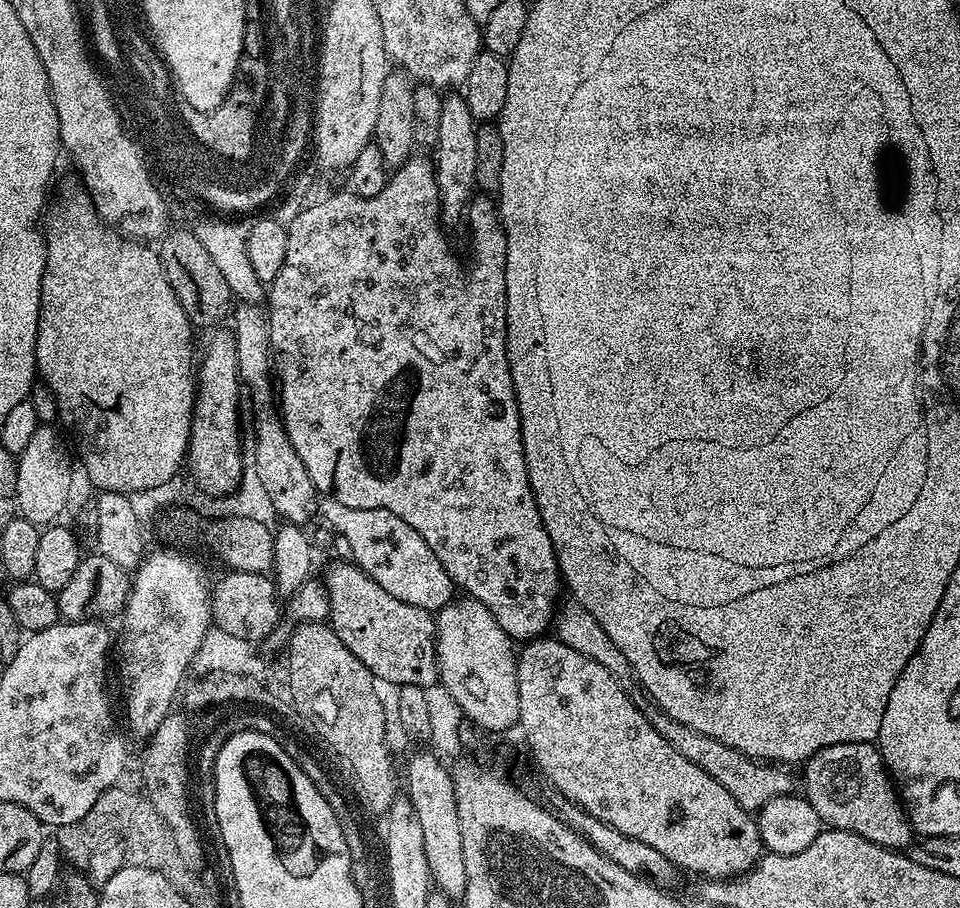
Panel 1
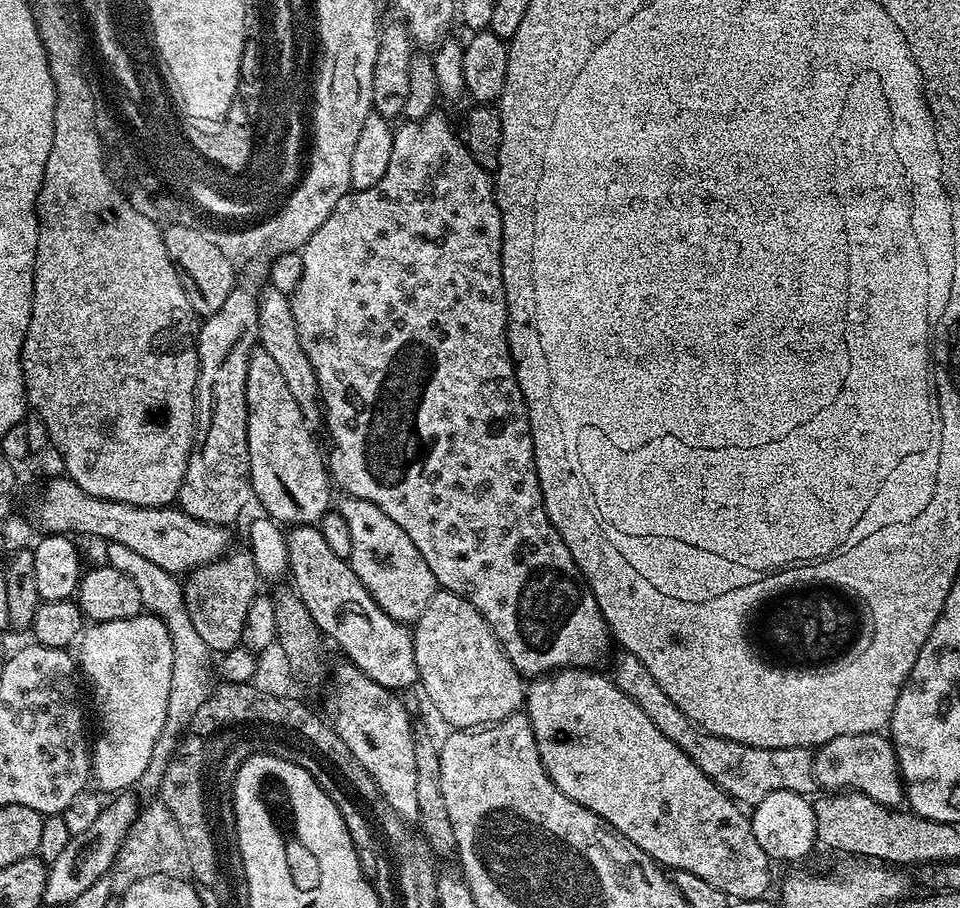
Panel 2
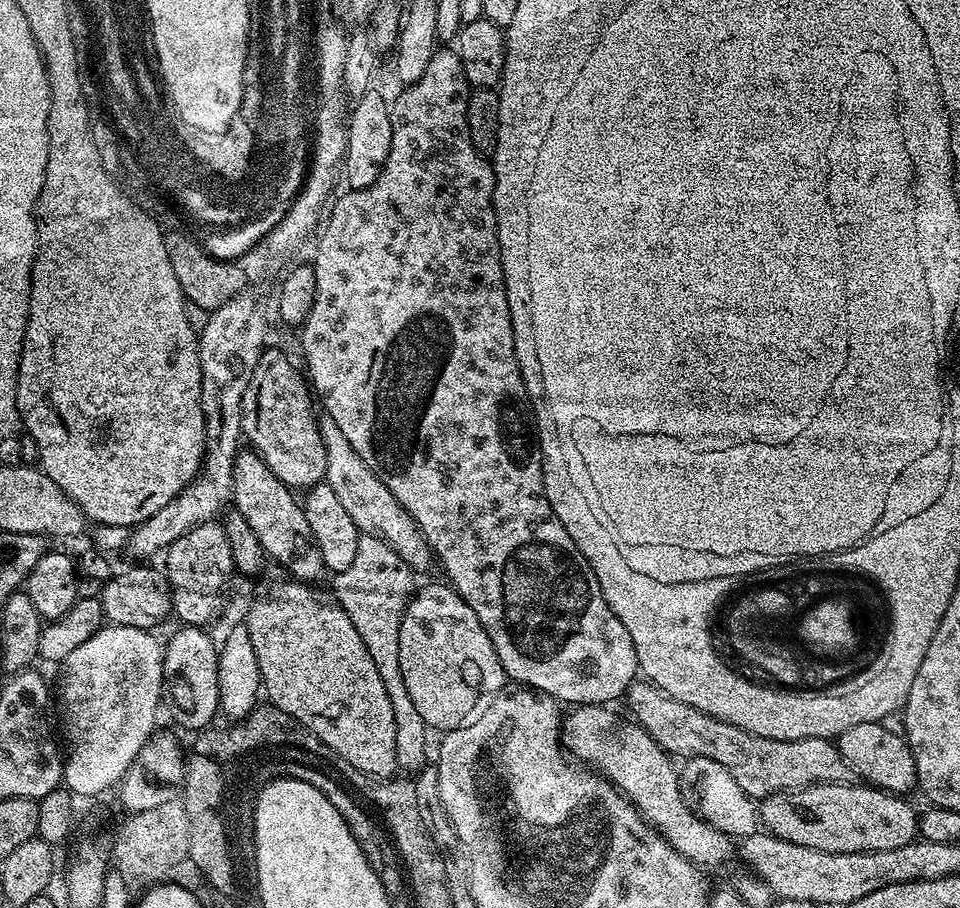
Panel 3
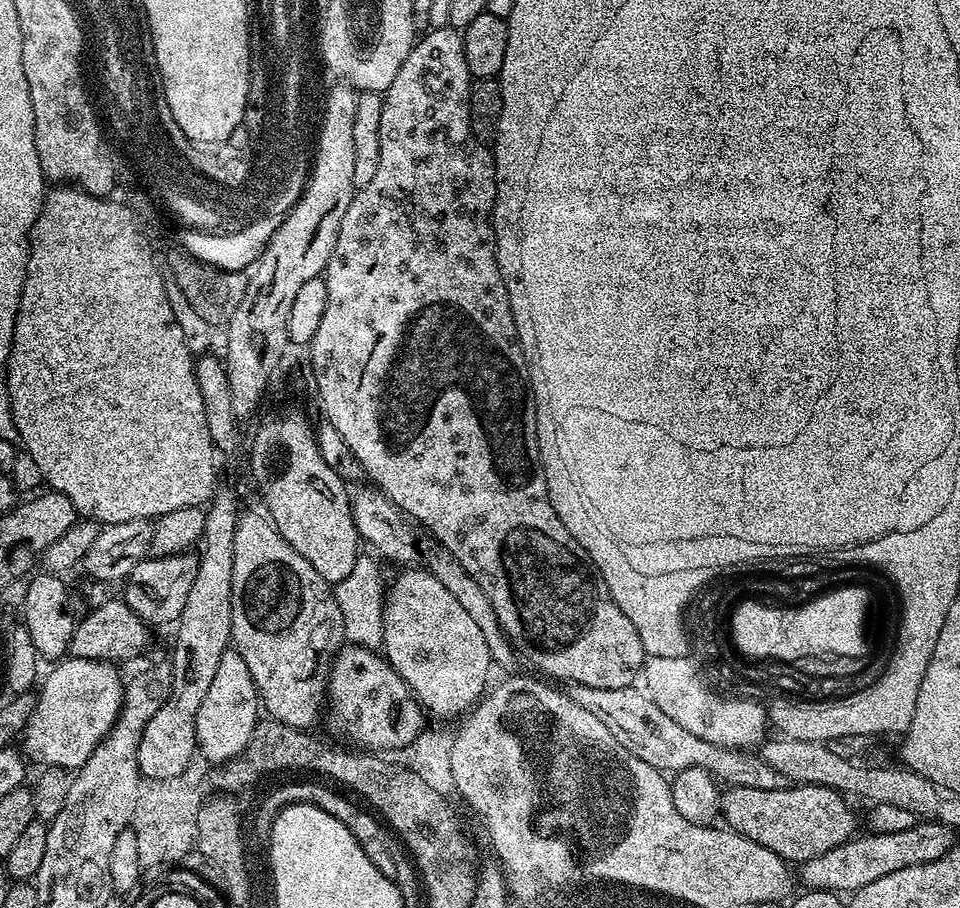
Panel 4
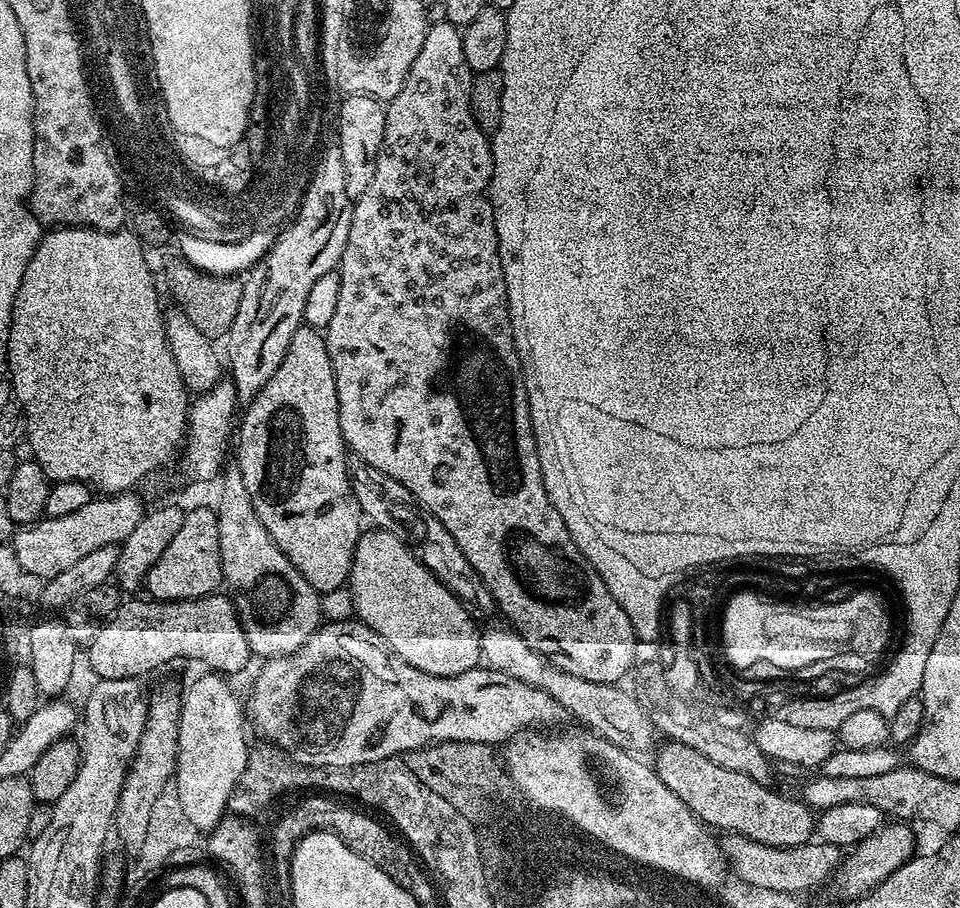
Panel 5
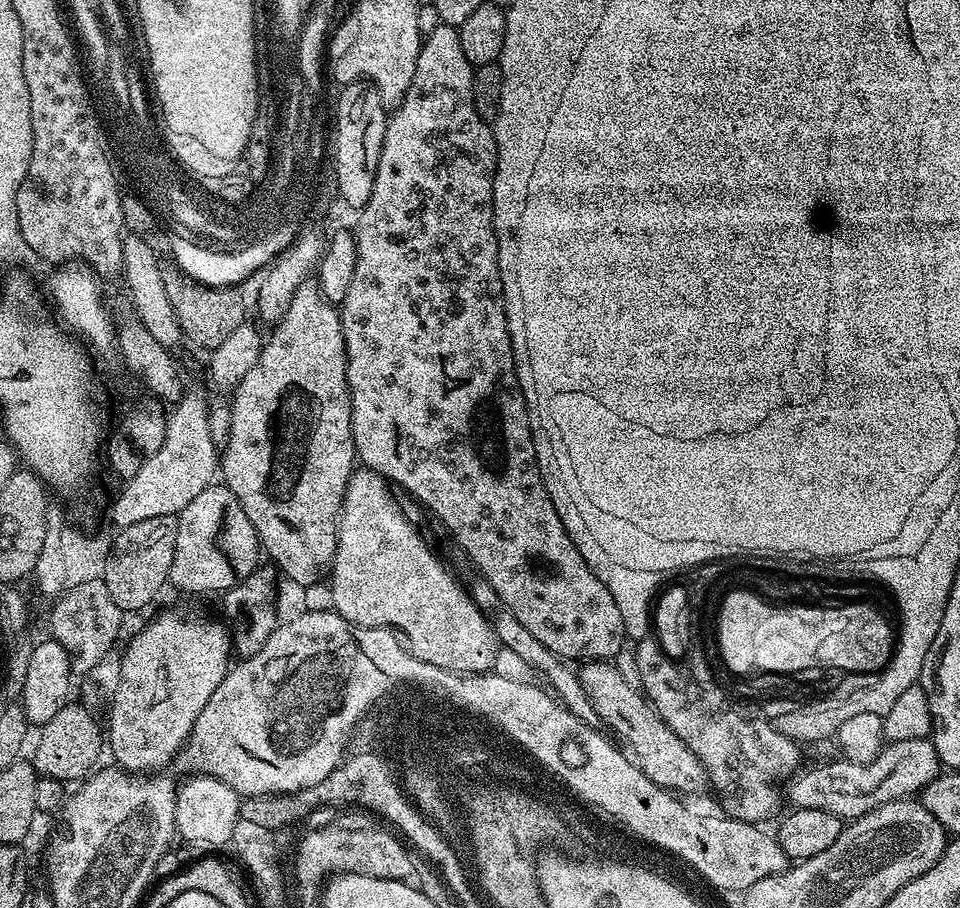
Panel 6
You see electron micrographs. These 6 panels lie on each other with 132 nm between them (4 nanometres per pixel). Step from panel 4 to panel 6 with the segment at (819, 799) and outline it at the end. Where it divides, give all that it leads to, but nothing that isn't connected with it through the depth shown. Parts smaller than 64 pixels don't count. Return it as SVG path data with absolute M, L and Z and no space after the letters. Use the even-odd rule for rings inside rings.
M603 660L584 662L579 665L578 675L582 690L586 690L586 698L590 698L590 706L594 706L601 725L605 729L613 728L628 743L631 759L644 771L646 778L650 778L650 782L659 788L667 788L673 794L700 792L709 787L708 772L694 750L690 750L690 746L686 746L686 742L682 742L682 738L662 722L655 708L648 703L647 696L619 673L615 663Z

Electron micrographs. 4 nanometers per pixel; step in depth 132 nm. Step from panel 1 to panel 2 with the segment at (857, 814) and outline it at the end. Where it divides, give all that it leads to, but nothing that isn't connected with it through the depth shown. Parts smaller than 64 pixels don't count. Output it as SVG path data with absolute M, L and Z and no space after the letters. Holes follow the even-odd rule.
M880 732L846 734L821 744L814 752L814 774L821 789L840 790L847 786L874 798L874 802L884 804L887 808L899 809L906 800L896 750L891 739Z

